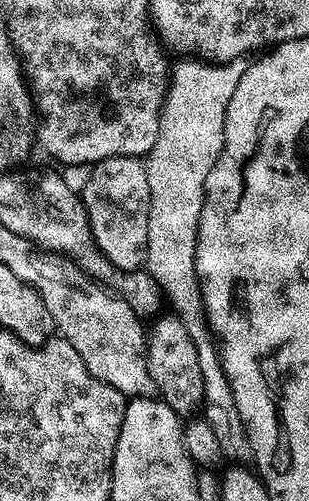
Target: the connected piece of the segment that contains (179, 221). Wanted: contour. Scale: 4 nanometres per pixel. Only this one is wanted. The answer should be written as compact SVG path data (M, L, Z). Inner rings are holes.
M204 60L178 62L181 63L178 66L176 63L172 67L169 75L169 90L165 93L165 103L161 106L159 136L144 159L147 184L151 188L144 269L160 284L168 309L169 306L173 309L170 311L181 319L183 328L187 328L191 340L195 340L195 348L199 352L199 368L203 371L203 400L205 401L203 421L211 424L214 435L219 439L219 448L223 448L225 459L233 464L245 464L252 459L253 449L249 443L243 420L239 420L239 408L235 408L235 396L231 396L231 384L221 367L221 356L215 345L213 332L209 329L209 322L205 318L205 305L201 299L201 281L197 278L195 268L195 248L197 247L199 220L205 203L205 181L221 154L225 139L227 104L231 104L231 96L243 76L246 63L241 60L220 64L210 64Z

